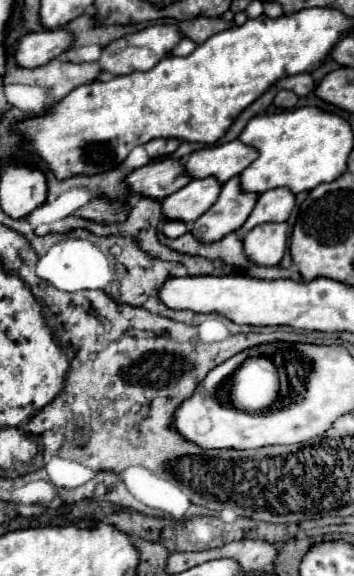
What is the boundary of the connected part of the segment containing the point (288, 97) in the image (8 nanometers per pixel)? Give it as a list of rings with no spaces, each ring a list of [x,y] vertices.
[[[280,89],[280,91],[276,93],[276,97],[274,97],[274,107],[280,107],[280,109],[290,109],[290,107],[294,107],[294,105],[296,105],[296,101],[298,101],[298,97],[296,97],[294,93]]]

